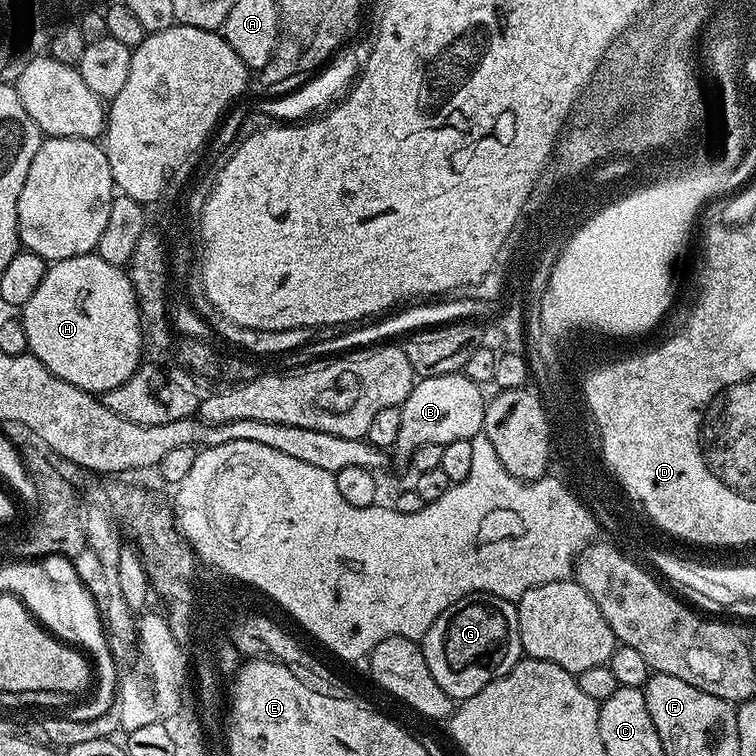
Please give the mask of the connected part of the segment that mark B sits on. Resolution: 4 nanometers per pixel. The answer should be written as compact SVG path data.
M463 371L417 379L400 408L402 427L398 430L395 455L408 458L418 446L446 445L481 435L486 407L484 392L485 389L465 376Z

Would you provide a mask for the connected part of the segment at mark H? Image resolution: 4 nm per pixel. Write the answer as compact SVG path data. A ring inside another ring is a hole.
M98 255L75 256L74 258L66 258L65 260L49 263L48 272L42 278L41 284L38 285L38 290L34 290L30 302L26 302L23 306L22 323L26 330L28 352L36 356L38 362L42 362L42 366L46 366L46 370L50 370L50 374L54 374L58 378L70 382L70 386L78 386L87 392L103 394L114 390L114 386L122 386L122 382L126 382L126 378L130 378L130 374L134 374L142 363L142 357L144 356L144 334L143 328L140 325L140 308L136 298L135 287L132 285L129 273L121 265L106 262Z

